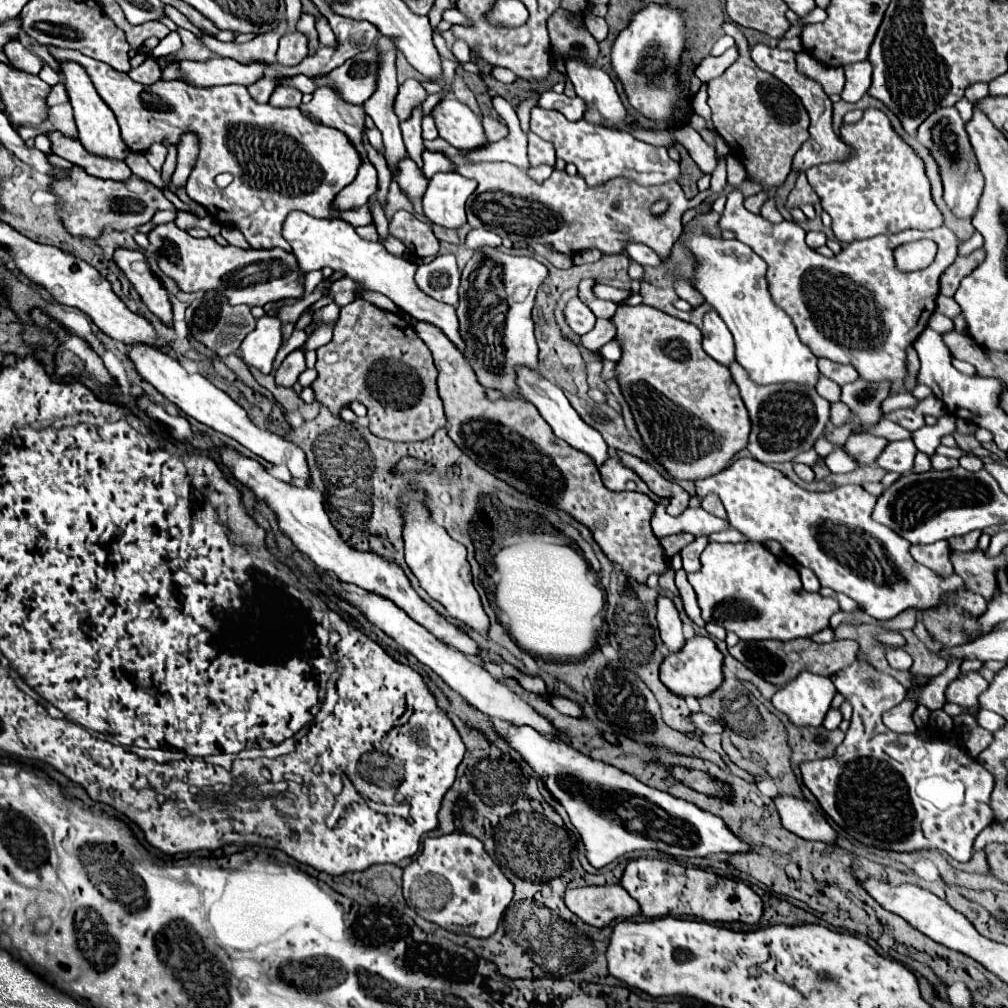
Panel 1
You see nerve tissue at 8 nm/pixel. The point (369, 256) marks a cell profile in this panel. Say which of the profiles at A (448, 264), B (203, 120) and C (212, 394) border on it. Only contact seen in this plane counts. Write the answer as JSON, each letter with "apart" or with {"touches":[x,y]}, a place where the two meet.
{"A":{"touches":[428,294]},"B":{"touches":[311,216]},"C":"apart"}

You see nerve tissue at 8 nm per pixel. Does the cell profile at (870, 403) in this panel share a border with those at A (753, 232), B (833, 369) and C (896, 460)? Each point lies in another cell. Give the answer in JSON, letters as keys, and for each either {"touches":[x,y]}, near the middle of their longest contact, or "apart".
{"A":{"touches":[878,381]},"B":{"touches":[850,382]},"C":"apart"}

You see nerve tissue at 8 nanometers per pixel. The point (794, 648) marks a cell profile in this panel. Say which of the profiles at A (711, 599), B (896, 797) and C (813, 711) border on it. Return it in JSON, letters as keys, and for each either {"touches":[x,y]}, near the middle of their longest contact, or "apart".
{"A":{"touches":[773,639]},"B":{"touches":[843,668]},"C":{"touches":[800,672]}}

